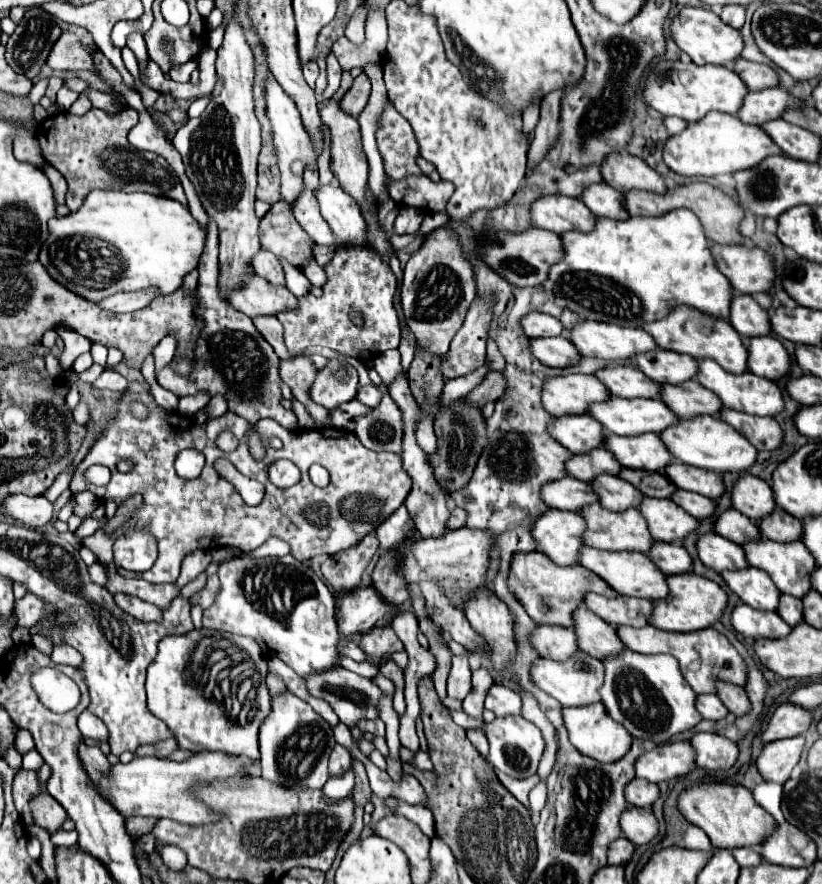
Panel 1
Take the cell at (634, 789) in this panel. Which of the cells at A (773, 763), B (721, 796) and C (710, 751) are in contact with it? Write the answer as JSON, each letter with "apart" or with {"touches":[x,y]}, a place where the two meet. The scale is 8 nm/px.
{"A":"apart","B":"apart","C":"apart"}

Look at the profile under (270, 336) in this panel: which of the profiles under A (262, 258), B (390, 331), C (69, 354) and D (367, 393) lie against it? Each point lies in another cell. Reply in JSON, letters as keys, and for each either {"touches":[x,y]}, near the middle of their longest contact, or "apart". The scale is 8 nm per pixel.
{"A":"apart","B":{"touches":[283,336]},"C":"apart","D":"apart"}

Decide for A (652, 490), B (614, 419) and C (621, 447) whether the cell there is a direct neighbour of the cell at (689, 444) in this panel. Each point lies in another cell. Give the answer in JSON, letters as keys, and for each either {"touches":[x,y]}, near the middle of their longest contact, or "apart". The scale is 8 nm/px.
{"A":"apart","B":{"touches":[668,427]},"C":{"touches":[665,446]}}

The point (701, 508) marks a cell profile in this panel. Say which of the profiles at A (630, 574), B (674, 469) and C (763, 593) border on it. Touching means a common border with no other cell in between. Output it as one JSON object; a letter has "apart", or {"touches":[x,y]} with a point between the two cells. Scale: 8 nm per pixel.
{"A":"apart","B":{"touches":[697,492]},"C":"apart"}

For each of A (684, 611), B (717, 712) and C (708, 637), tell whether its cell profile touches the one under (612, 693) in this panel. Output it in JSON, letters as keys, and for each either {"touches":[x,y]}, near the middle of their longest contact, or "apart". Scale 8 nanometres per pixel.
{"A":"apart","B":{"touches":[696,707]},"C":{"touches":[673,657]}}

